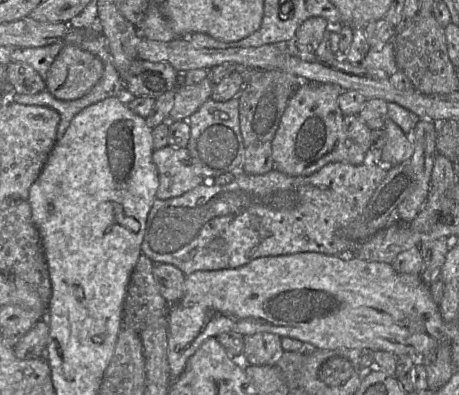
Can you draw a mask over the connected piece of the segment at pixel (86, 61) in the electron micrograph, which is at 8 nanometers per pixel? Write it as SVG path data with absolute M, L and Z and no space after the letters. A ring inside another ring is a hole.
M66 44L54 59L46 89L57 99L72 101L86 95L101 79L103 62L75 44Z

